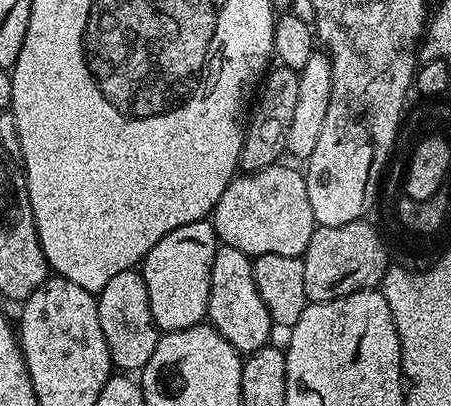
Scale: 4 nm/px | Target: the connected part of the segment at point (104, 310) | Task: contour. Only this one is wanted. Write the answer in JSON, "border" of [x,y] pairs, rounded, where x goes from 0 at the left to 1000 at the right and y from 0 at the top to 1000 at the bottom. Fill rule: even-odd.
{"border":[[[288,660],[268,675],[251,675],[217,719],[215,736],[215,783],[224,783],[224,823],[233,823],[248,899],[273,921],[306,919],[322,892],[339,882],[339,862],[357,825],[330,764],[330,714],[315,667]]]}

